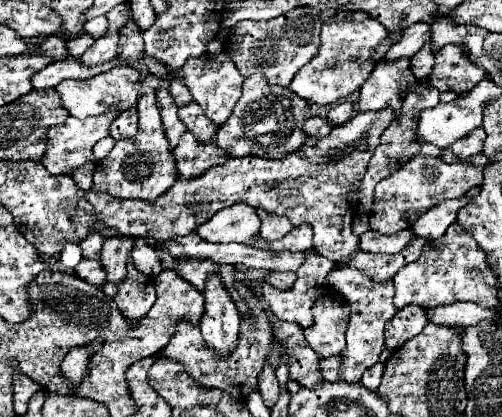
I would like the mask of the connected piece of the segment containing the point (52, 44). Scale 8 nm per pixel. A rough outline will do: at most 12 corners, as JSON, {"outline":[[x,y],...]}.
{"outline":[[49,36],[37,48],[37,54],[57,60],[69,58],[65,40]]}

